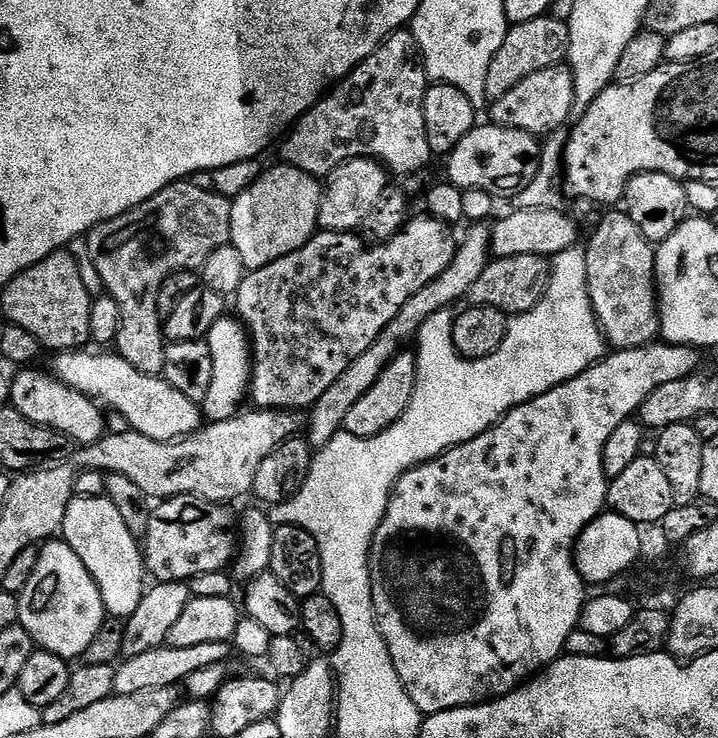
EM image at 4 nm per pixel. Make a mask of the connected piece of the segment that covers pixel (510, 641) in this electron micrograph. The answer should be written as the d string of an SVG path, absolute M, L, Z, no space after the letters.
M663 342L646 344L643 348L622 348L613 351L582 374L554 386L546 394L533 396L527 404L510 409L493 428L478 434L478 438L459 444L401 476L396 487L392 489L388 509L372 539L368 565L376 625L390 650L394 670L398 670L398 678L402 678L406 694L410 694L414 706L418 706L418 710L425 717L455 708L469 708L472 704L483 704L498 696L505 696L560 659L566 638L580 623L586 599L586 585L576 569L576 539L582 534L584 527L594 522L594 518L605 511L608 499L610 481L602 470L602 450L610 434L614 434L614 430L622 426L622 422L635 417L642 402L646 402L646 398L654 394L658 386L666 386L666 382L678 382L678 378L686 378L697 371L701 367L700 356L701 353L697 349Z

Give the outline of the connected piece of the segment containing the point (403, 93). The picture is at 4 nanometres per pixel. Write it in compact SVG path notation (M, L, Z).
M411 31L393 32L331 91L321 96L320 101L305 116L287 129L283 137L284 145L280 148L280 156L284 159L281 161L317 178L327 177L328 173L347 160L362 159L378 161L393 177L420 172L434 160L430 142L426 142L424 114L424 99L429 87L428 71L420 59L420 49L416 47L416 39Z

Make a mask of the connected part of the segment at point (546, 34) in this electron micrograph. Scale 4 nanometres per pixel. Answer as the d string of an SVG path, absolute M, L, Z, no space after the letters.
M555 15L539 16L530 22L513 24L509 27L506 38L498 54L494 54L494 62L488 64L486 70L486 94L489 101L502 98L522 82L522 78L530 78L538 70L546 70L550 66L561 63L568 54L568 25L563 19L555 20Z

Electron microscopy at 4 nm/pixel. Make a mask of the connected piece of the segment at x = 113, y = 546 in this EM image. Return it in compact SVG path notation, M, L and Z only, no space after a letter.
M76 496L69 500L62 538L82 558L82 566L90 570L102 594L105 613L112 618L127 618L138 610L146 591L144 554L138 538L130 534L122 514L107 496Z

